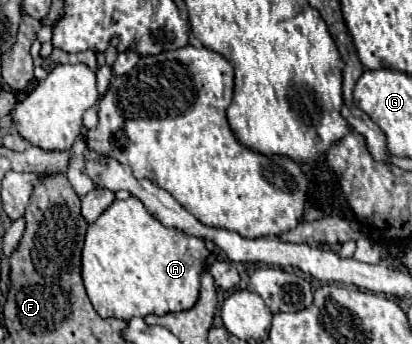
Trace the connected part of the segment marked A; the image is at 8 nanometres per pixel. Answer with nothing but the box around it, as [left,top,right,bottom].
[81,197,207,321]

